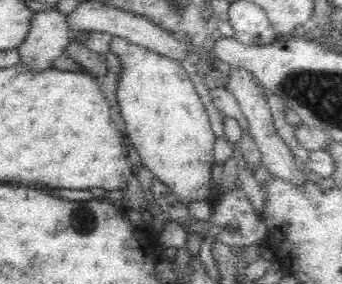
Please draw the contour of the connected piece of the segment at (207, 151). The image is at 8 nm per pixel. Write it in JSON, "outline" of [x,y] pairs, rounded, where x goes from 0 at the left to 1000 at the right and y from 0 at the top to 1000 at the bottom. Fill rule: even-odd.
{"outline":[[[330,127],[322,180],[339,187],[351,208],[354,261],[339,317],[351,398],[368,433],[377,496],[401,525],[418,581],[433,588],[450,623],[480,644],[532,718],[602,711],[620,687],[626,655],[614,588],[629,574],[623,518],[632,479],[620,465],[608,394],[561,275],[526,215],[491,208],[345,127]]]}

